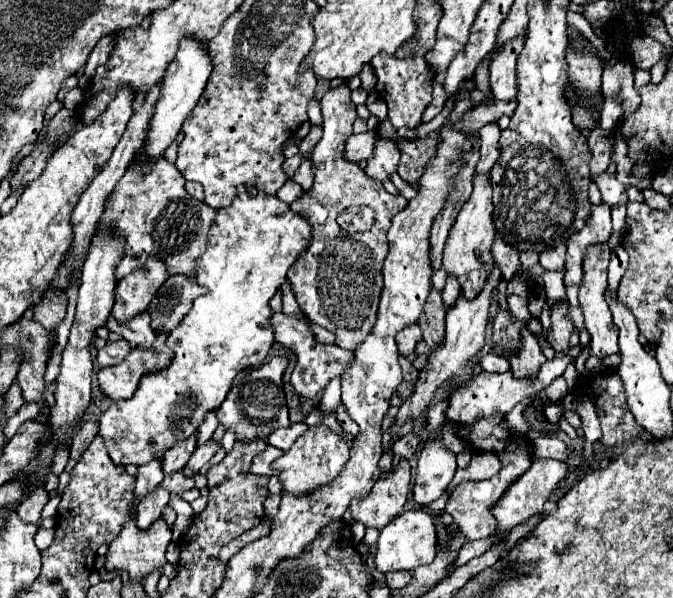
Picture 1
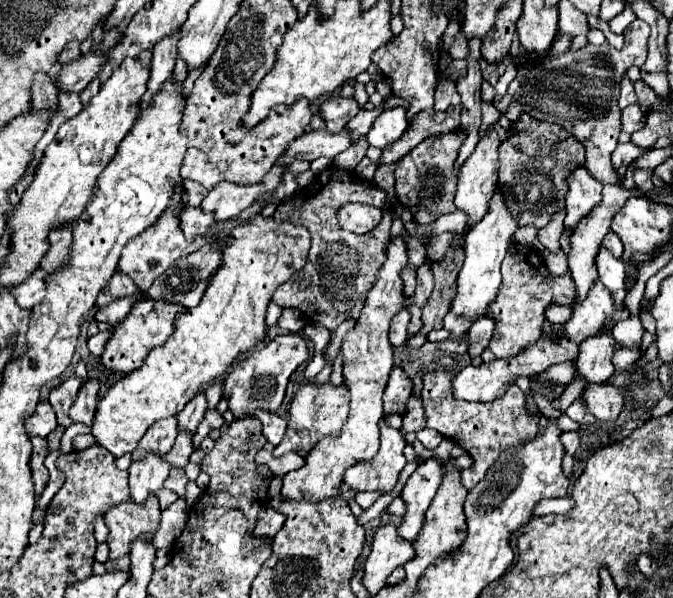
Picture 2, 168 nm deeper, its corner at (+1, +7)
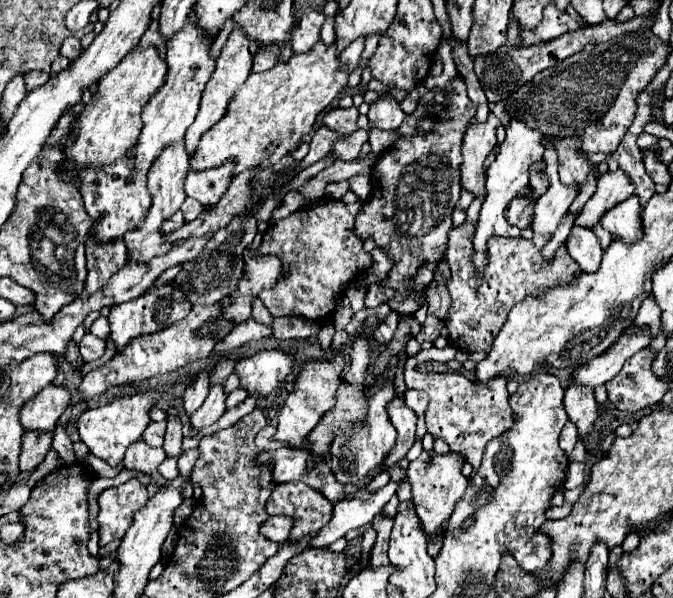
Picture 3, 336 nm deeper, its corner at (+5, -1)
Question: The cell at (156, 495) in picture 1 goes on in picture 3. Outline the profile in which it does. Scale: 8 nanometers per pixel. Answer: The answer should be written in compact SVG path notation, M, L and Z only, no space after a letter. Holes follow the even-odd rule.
M136 440L134 446L126 450L124 456L124 466L126 468L136 468L146 474L154 474L158 470L158 464L166 458L162 448L150 448L144 440Z

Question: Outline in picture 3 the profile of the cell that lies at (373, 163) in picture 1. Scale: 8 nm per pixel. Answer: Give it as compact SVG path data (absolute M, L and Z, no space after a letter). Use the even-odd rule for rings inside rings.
M388 92L378 96L378 100L370 104L370 112L368 112L370 124L380 130L396 130L402 124L404 116L406 114L402 112L400 104Z

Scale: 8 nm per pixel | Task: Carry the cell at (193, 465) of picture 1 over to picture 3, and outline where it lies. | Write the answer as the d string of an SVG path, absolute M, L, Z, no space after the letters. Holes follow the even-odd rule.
M212 384L204 404L194 412L194 416L190 416L192 426L200 430L202 426L212 426L214 422L218 422L218 418L226 412L224 400L226 400L224 386L222 384Z

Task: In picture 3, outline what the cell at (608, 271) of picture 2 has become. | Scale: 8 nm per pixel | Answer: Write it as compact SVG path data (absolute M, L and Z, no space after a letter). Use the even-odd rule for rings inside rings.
M572 228L566 238L568 254L578 262L582 272L596 272L602 260L602 248L598 238L588 228Z

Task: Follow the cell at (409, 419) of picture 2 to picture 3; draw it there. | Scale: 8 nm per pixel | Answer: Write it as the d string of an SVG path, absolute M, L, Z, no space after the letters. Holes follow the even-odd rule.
M406 390L404 392L404 402L418 414L422 416L426 412L426 406L428 406L428 394L426 392L420 392L420 390Z

